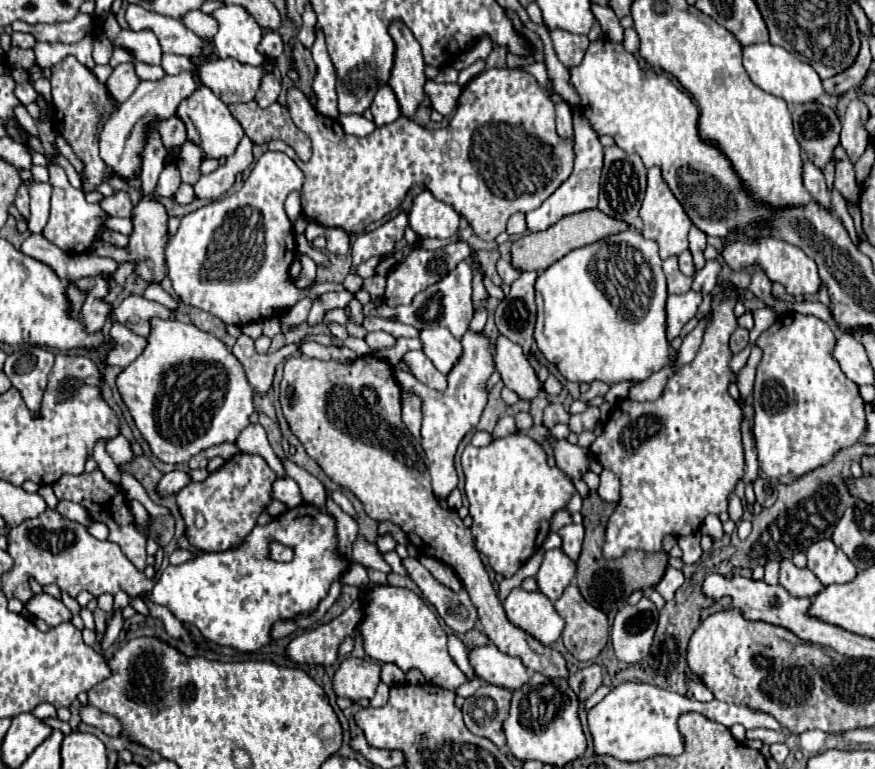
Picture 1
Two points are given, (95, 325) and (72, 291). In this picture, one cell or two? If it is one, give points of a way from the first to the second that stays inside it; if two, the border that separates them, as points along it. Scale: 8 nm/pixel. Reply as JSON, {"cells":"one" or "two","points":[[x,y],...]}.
{"cells":"two","points":[[67,283],[75,285],[85,295],[80,318]]}

